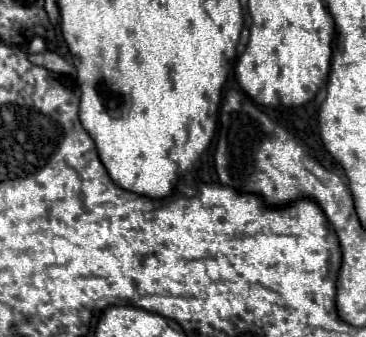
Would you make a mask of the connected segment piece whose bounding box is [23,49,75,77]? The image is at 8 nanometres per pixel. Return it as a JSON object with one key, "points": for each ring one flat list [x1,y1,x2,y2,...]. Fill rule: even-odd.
{"points":[[23,49,25,55,31,59,31,63,35,65,41,65,41,67,47,67,49,71,55,71,55,73,63,73,63,75,71,75,75,77,75,67,71,63,67,63,63,57,59,57,57,53,53,51,45,51,45,53,29,53,27,49]]}

